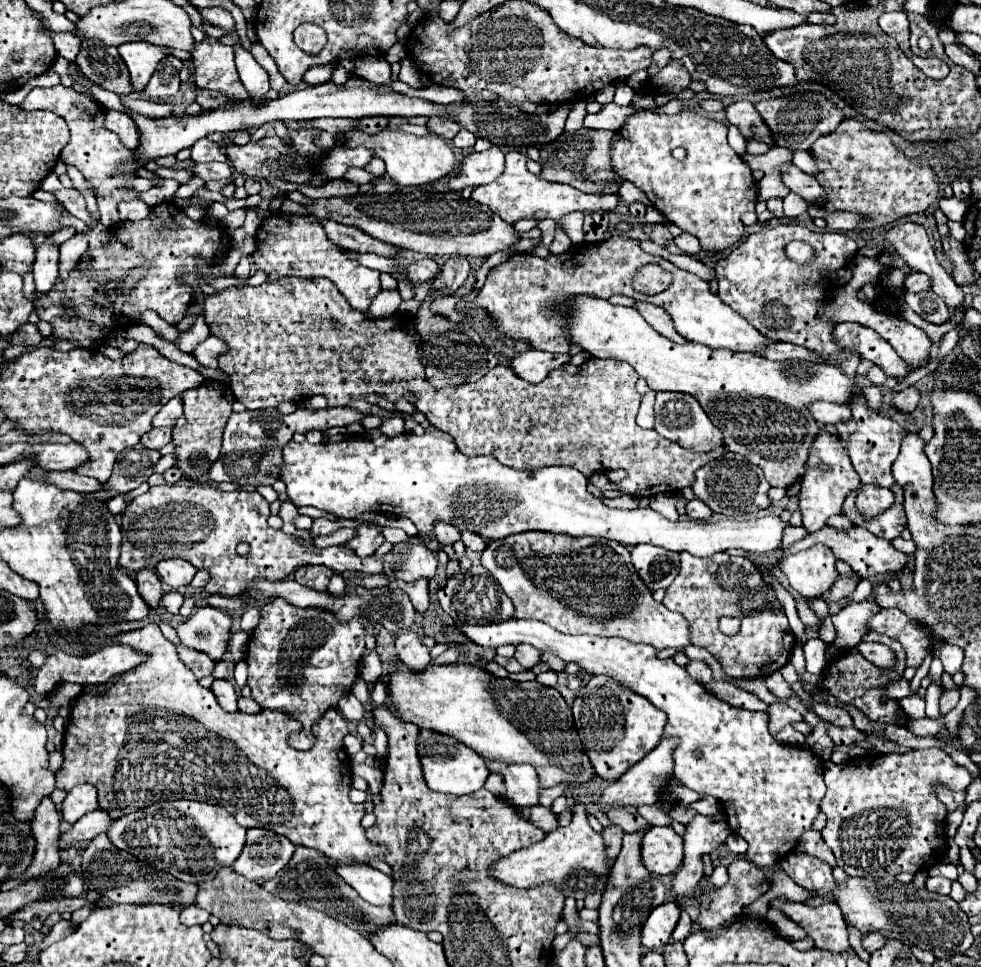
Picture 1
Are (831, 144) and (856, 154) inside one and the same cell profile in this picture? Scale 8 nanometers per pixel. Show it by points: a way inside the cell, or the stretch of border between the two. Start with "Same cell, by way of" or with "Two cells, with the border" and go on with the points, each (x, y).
Same cell, by way of (845, 148)

